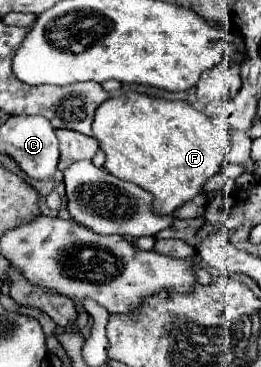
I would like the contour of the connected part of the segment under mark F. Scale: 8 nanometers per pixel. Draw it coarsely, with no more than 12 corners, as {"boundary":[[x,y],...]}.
{"boundary":[[105,100],[105,170],[171,214],[231,146],[193,104]]}

